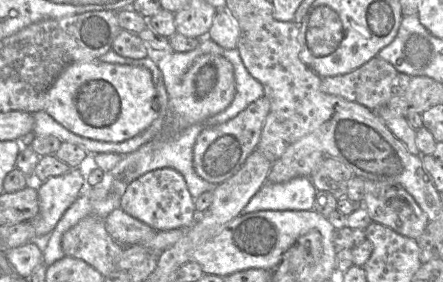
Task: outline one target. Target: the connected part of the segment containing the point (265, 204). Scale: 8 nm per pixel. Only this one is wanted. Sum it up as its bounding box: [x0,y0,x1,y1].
[239,176,317,216]

